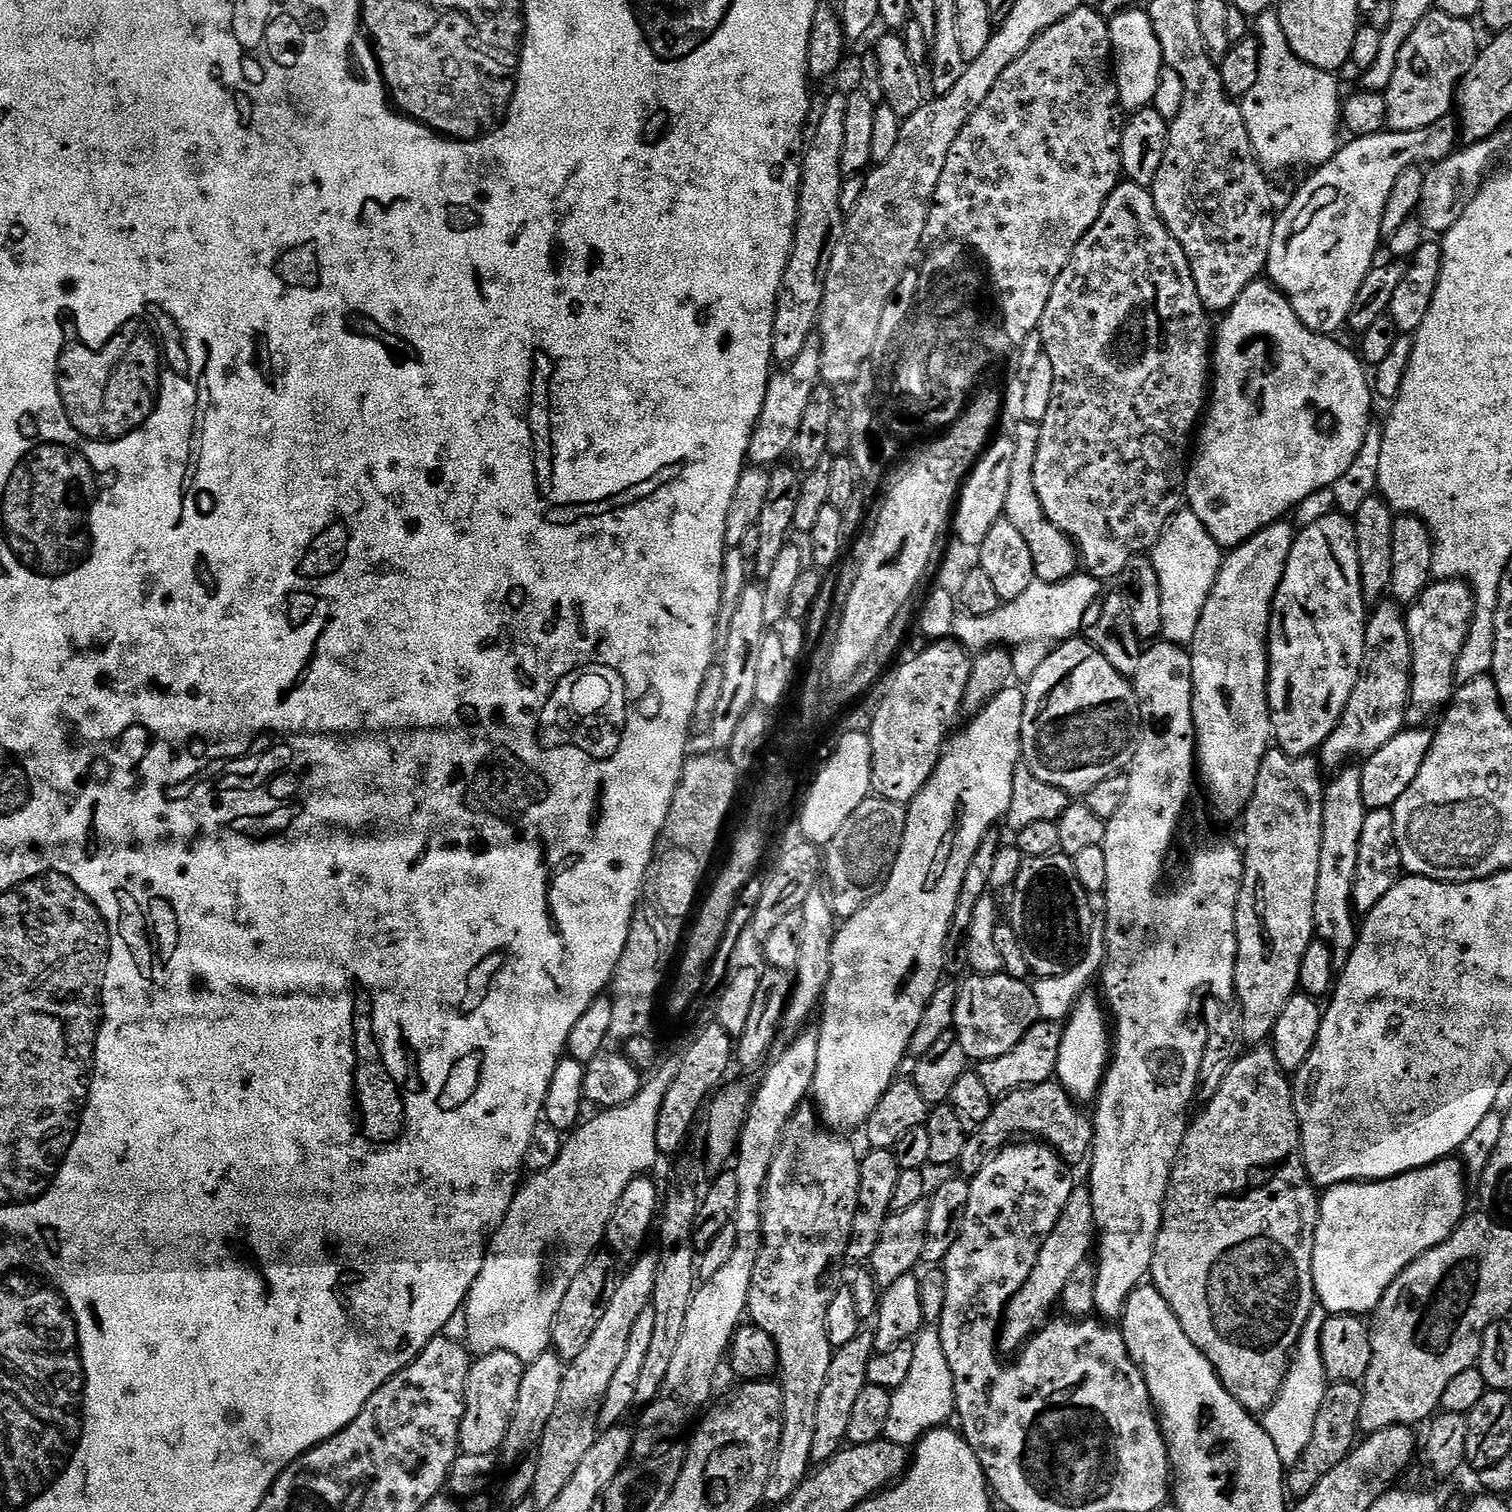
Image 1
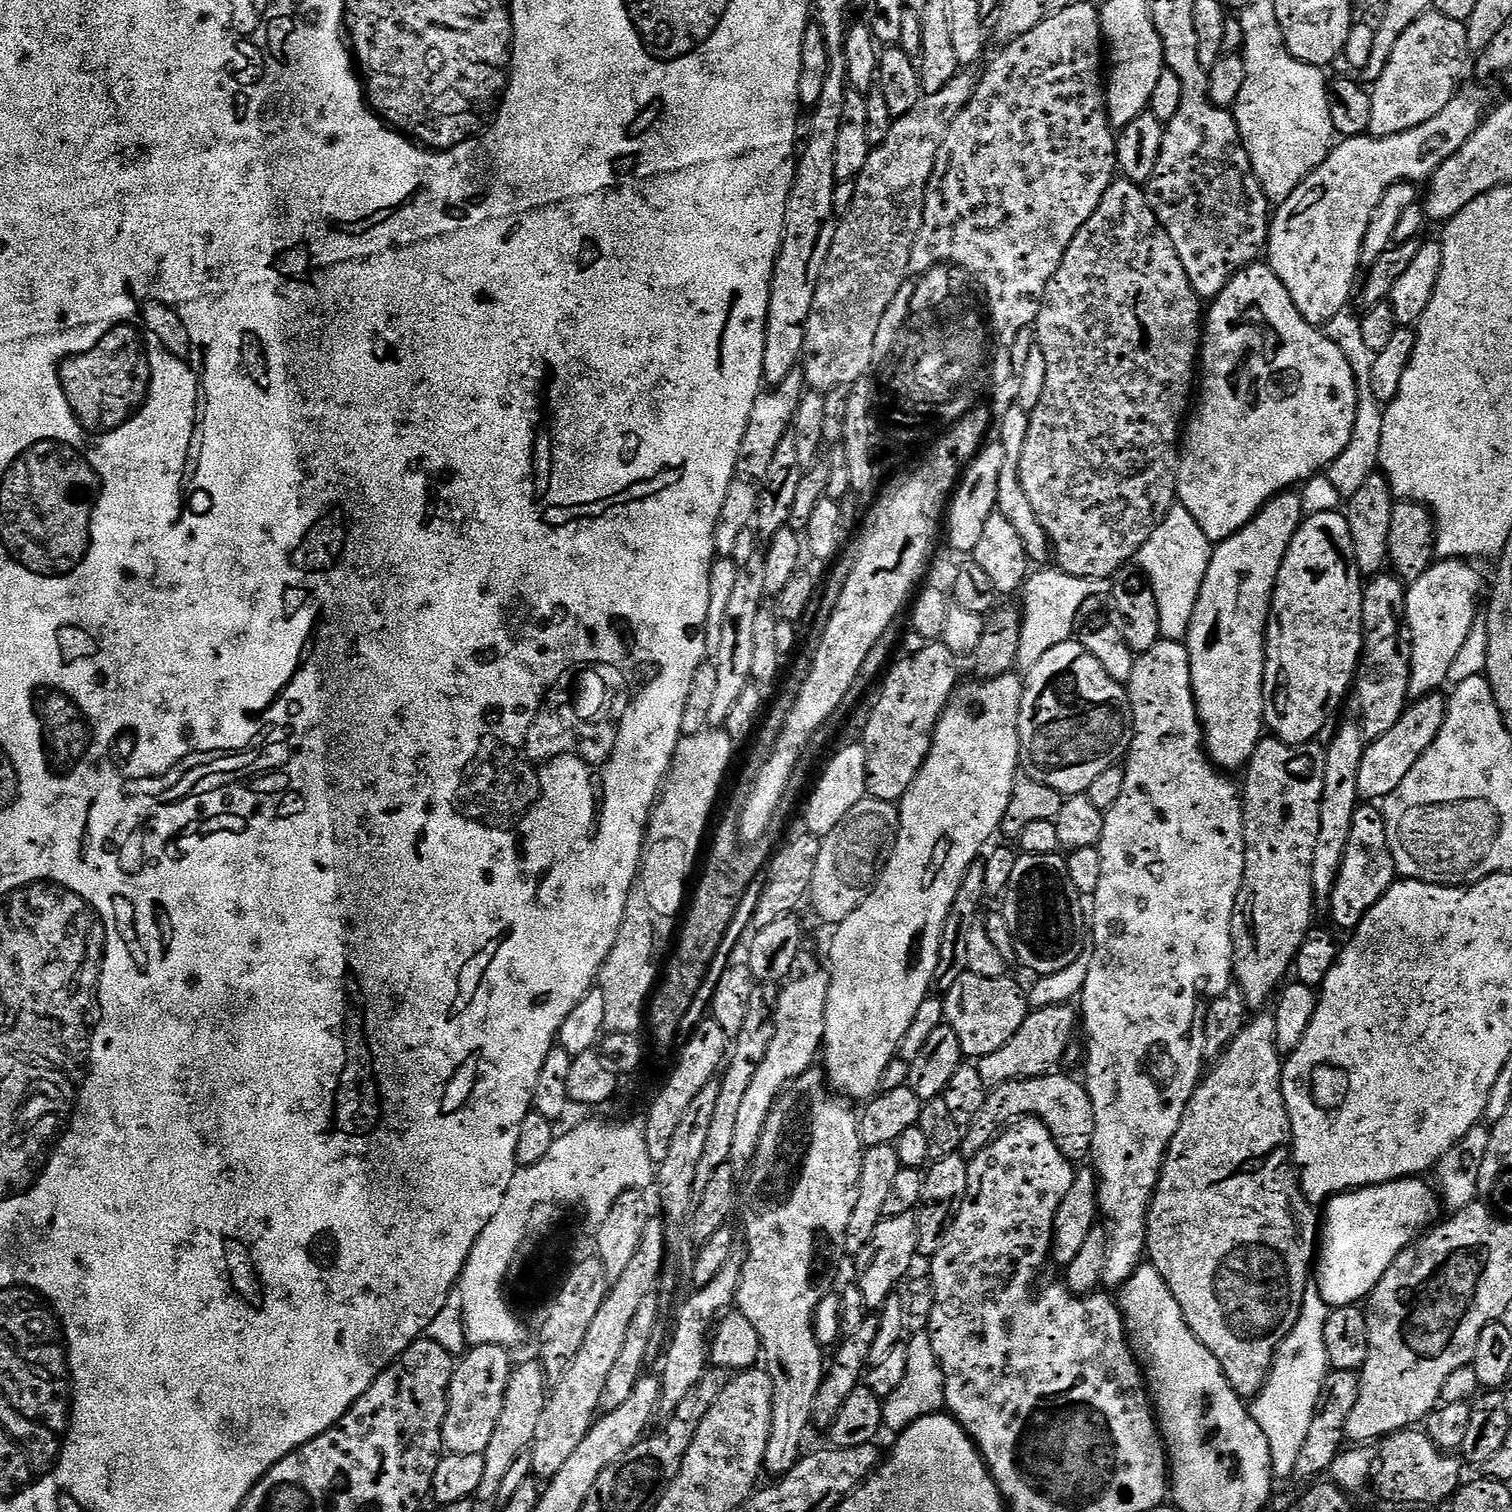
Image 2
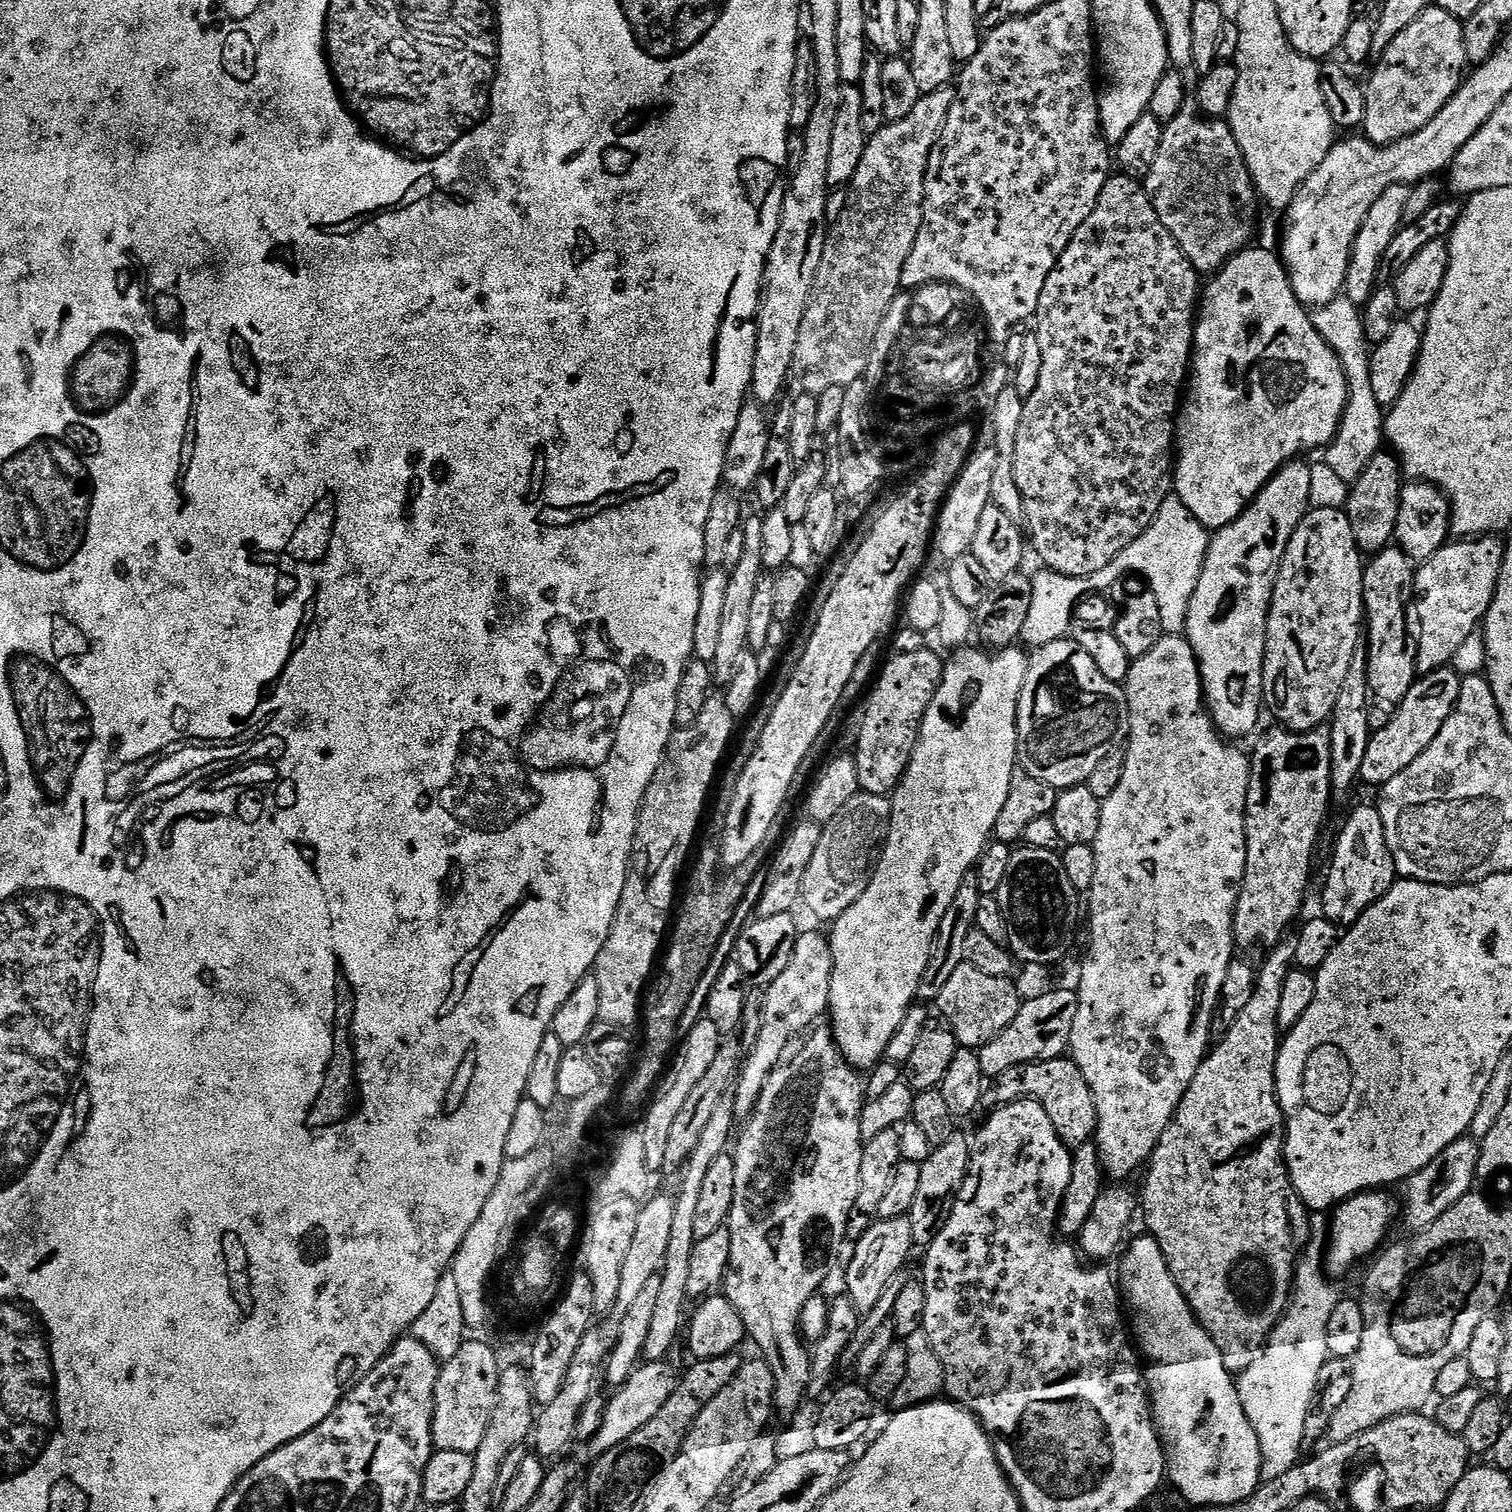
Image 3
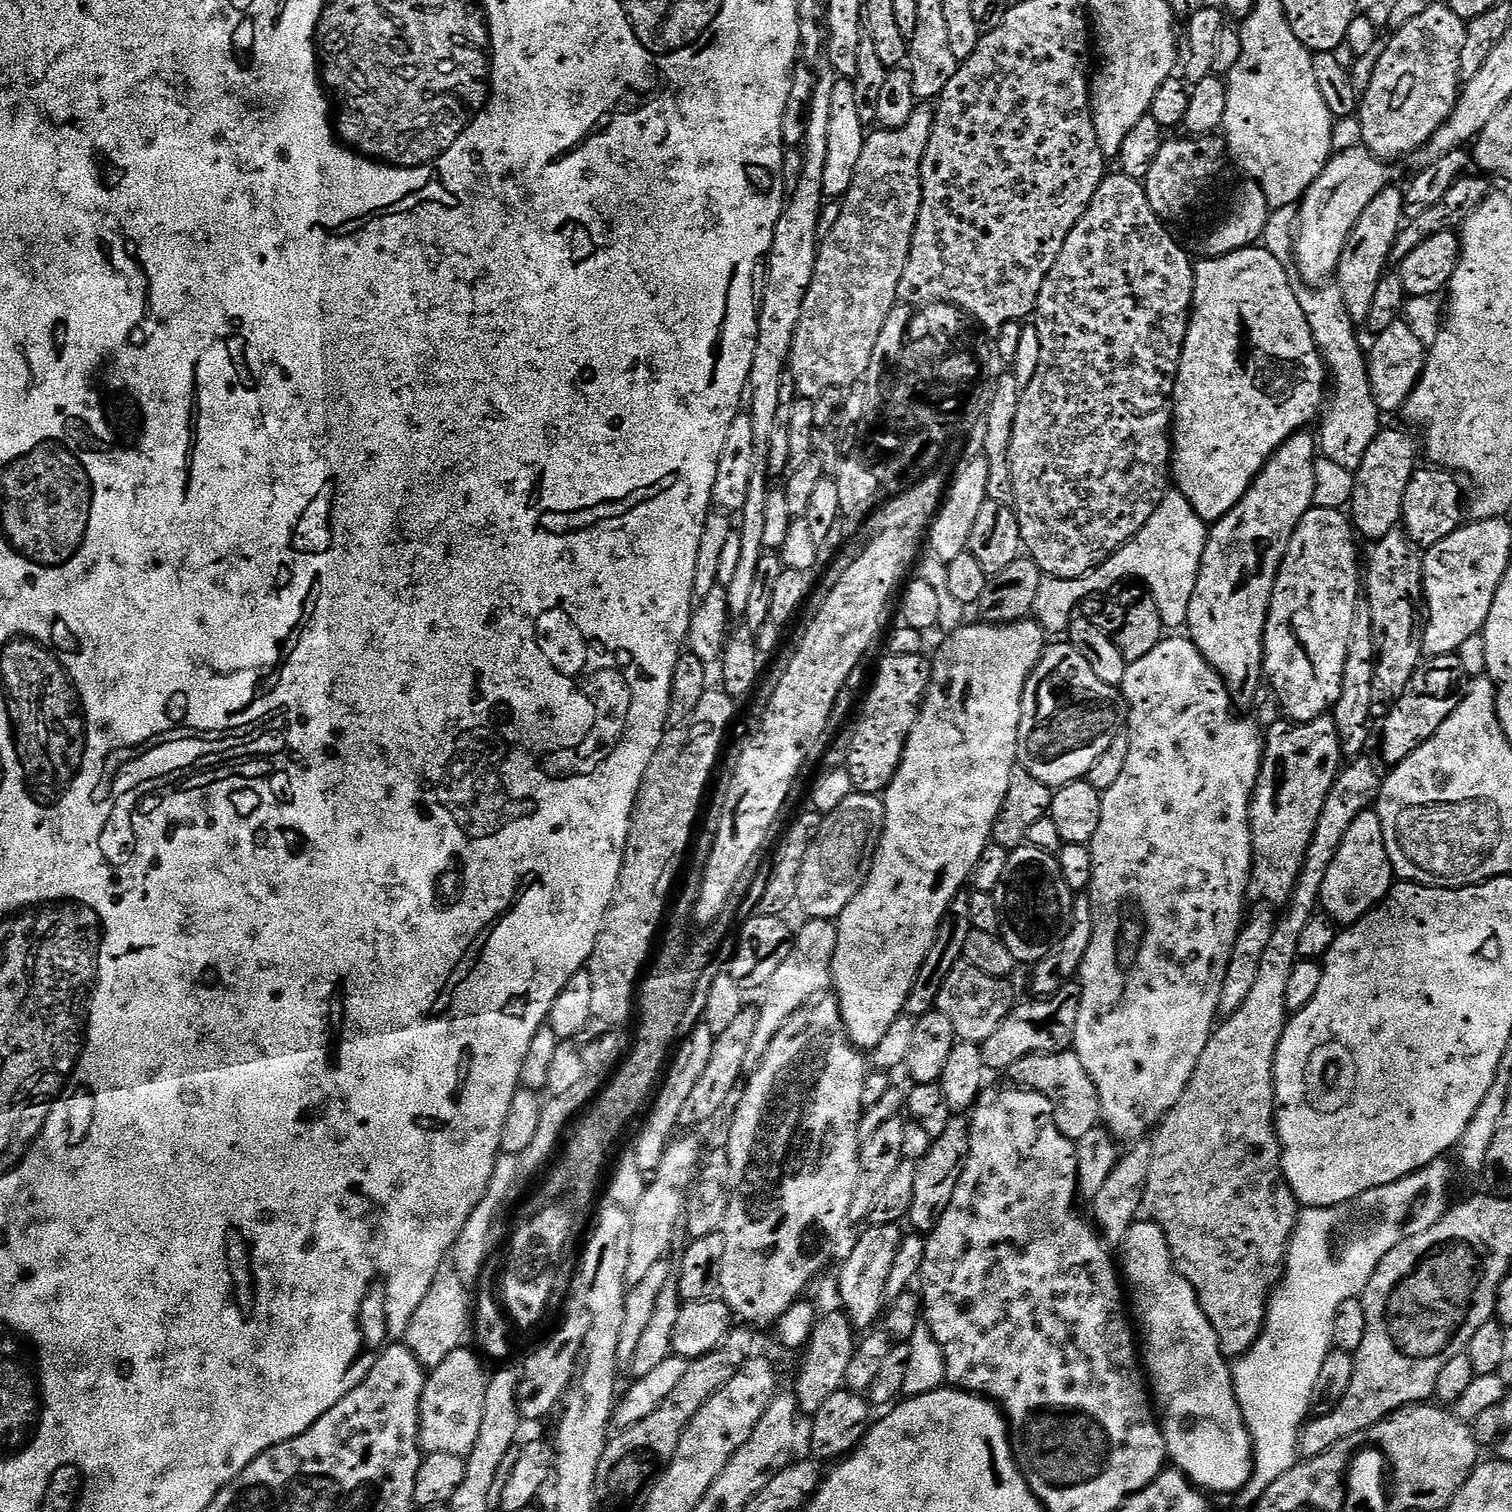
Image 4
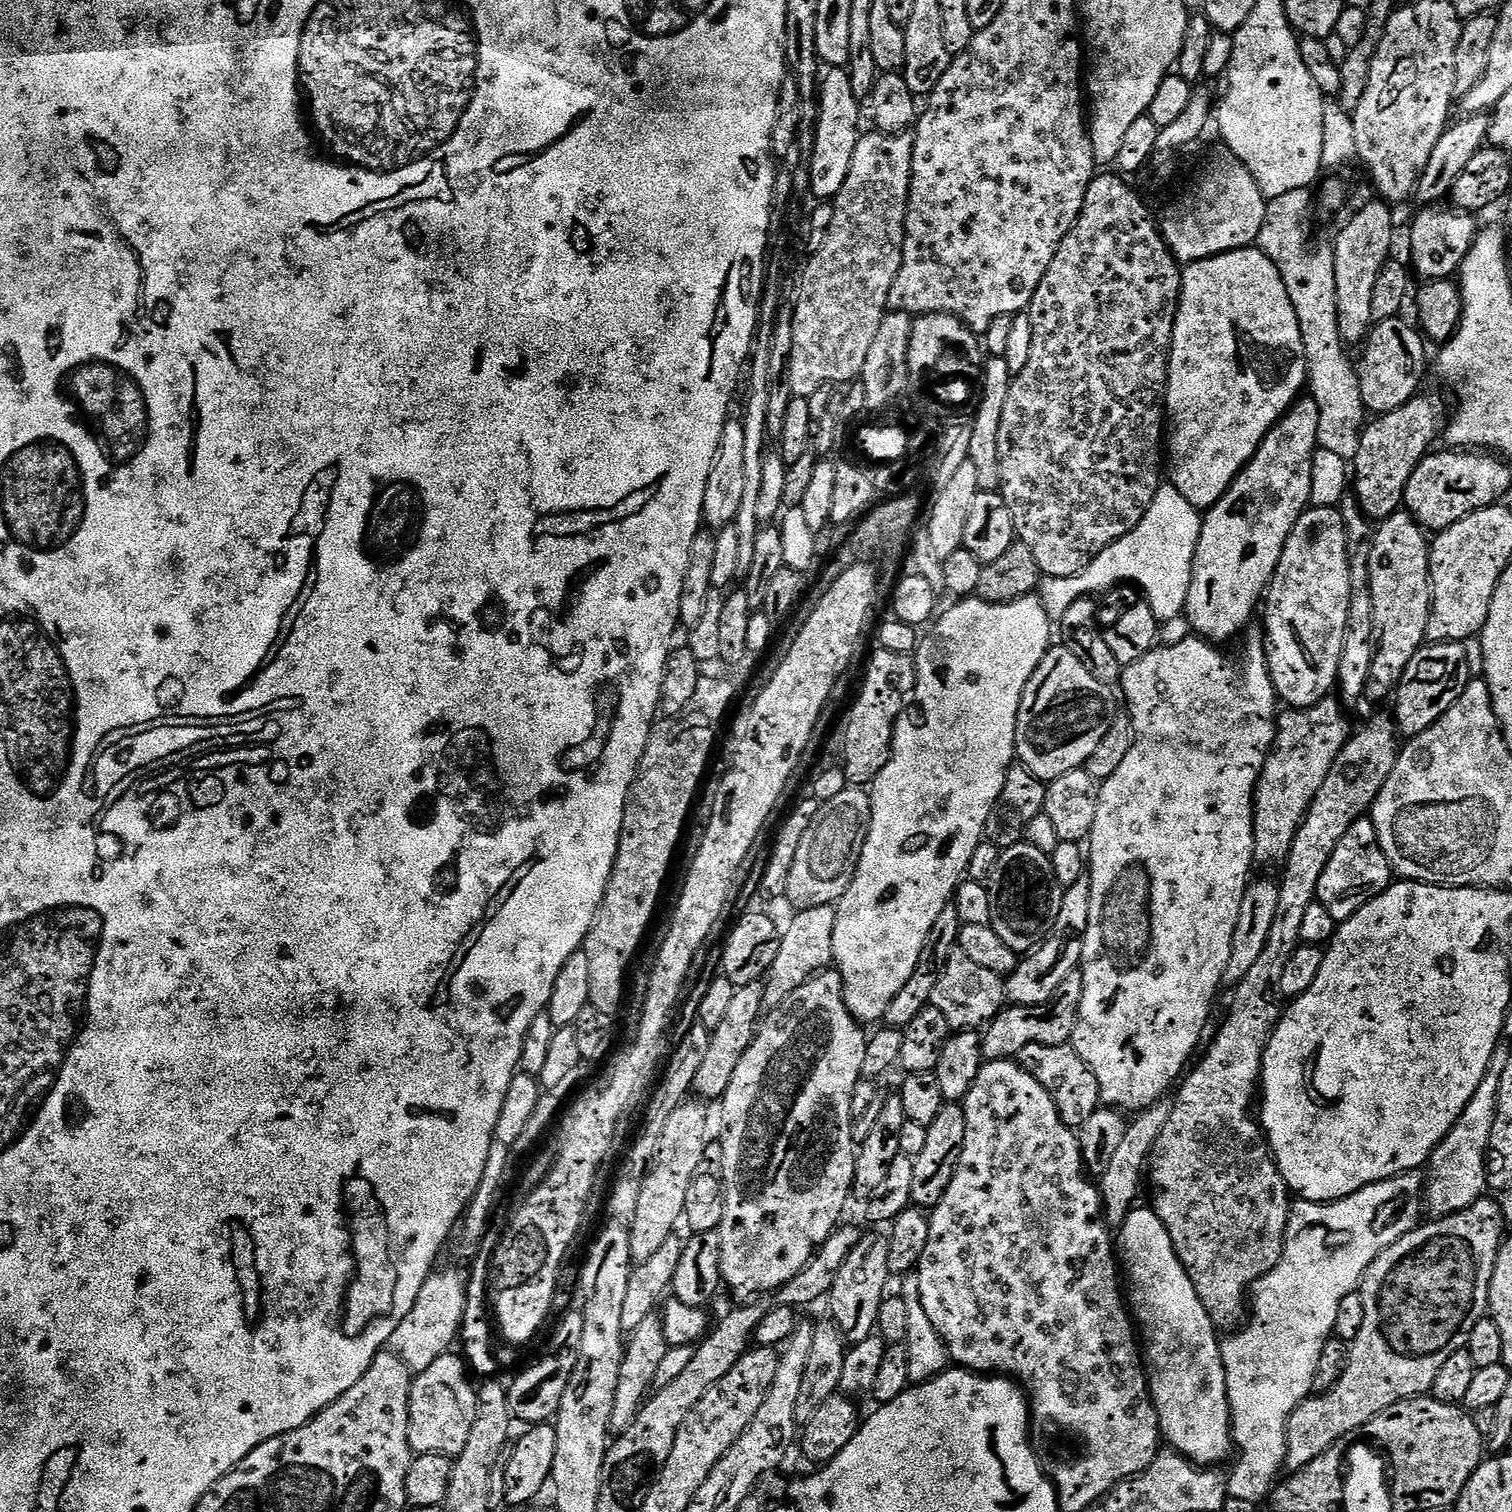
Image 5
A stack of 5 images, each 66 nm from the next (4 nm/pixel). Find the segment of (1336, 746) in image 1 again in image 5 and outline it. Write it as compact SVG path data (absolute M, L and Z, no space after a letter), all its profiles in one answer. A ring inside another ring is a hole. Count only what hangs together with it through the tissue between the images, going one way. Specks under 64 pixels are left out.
M1406 510L1395 512L1390 518L1379 521L1372 537L1372 549L1368 559L1370 570L1370 594L1374 598L1374 626L1378 630L1376 653L1372 663L1373 685L1381 684L1388 690L1395 689L1410 658L1424 647L1428 635L1428 619L1432 613L1432 579L1430 578L1430 536Z

